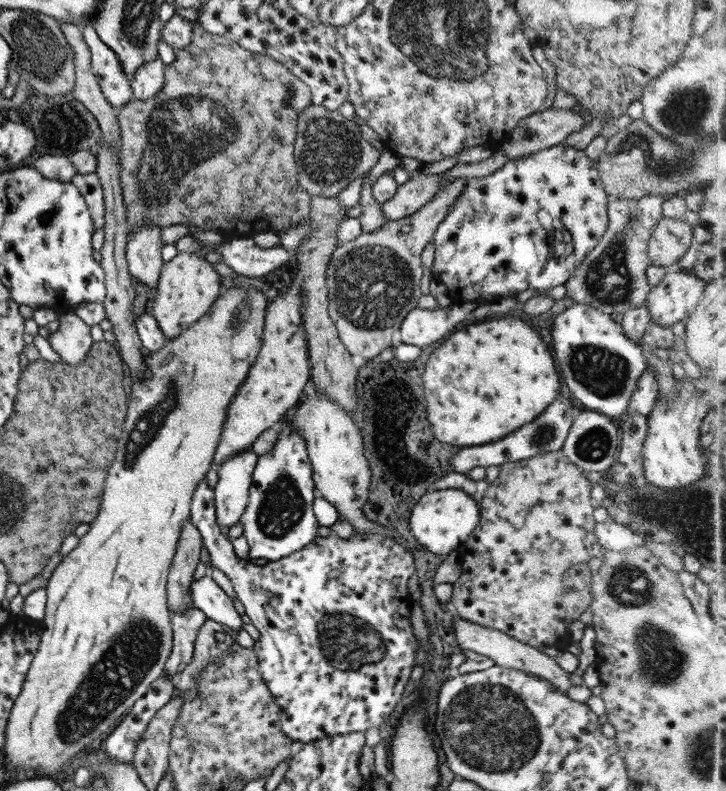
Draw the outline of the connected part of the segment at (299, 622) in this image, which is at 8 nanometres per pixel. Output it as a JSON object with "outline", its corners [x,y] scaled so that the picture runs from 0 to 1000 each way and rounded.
{"outline":[[[282,604],[269,616],[263,632],[262,655],[259,657],[263,659],[263,664],[271,669],[277,678],[278,690],[288,703],[285,713],[288,717],[302,719],[318,735],[325,757],[336,769],[335,776],[343,781],[343,786],[357,799],[357,805],[348,813],[346,822],[354,833],[358,856],[383,893],[386,924],[397,930],[406,942],[419,942],[445,930],[486,924],[501,927],[508,920],[519,922],[528,908],[541,898],[547,886],[554,881],[552,877],[556,875],[555,870],[563,858],[563,851],[572,842],[574,815],[563,789],[563,771],[569,761],[562,748],[563,729],[569,727],[570,721],[569,703],[536,678],[525,678],[517,673],[497,678],[494,673],[488,671],[481,680],[475,681],[466,680],[463,676],[448,678],[448,680],[438,676],[431,681],[431,685],[423,688],[420,693],[415,693],[412,698],[404,698],[387,708],[368,709],[362,716],[353,716],[344,713],[343,708],[332,708],[324,703],[315,683],[303,675],[295,652],[293,621],[285,616]]]}

